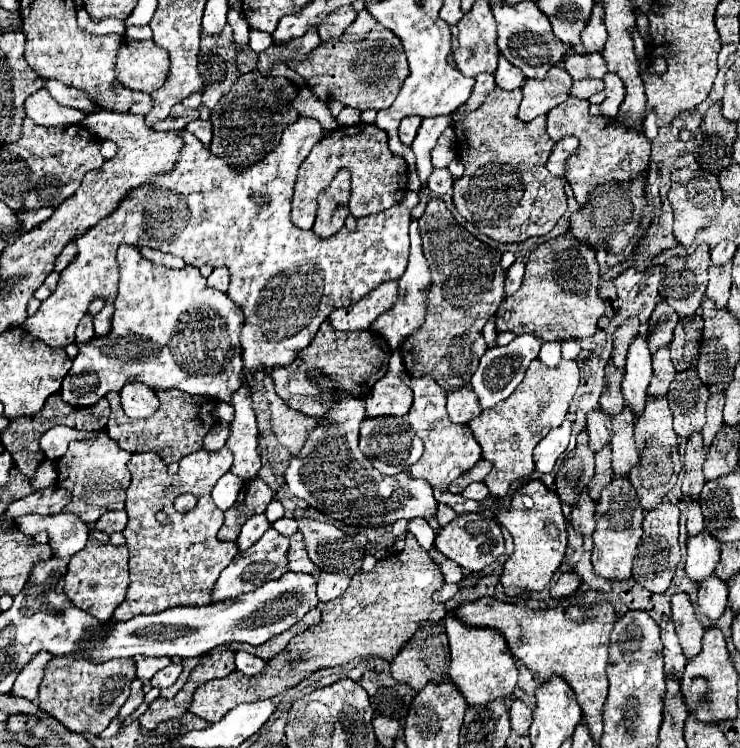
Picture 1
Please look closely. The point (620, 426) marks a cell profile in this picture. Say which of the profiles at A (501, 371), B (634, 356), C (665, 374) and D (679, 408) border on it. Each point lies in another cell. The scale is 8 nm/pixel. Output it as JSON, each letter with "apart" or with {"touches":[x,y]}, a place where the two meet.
{"A":"apart","B":{"touches":[630,409]},"C":"apart","D":"apart"}

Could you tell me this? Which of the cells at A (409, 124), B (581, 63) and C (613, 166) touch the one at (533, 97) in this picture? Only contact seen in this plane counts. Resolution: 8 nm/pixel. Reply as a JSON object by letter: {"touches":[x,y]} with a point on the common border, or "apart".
{"A":"apart","B":{"touches":[567,72]},"C":{"touches":[557,105]}}

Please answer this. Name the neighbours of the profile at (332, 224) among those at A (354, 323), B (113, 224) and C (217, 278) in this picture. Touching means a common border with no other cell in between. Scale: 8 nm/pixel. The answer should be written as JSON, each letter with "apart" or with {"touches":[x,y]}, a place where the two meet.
{"A":"apart","B":{"touches":[327,236]},"C":"apart"}

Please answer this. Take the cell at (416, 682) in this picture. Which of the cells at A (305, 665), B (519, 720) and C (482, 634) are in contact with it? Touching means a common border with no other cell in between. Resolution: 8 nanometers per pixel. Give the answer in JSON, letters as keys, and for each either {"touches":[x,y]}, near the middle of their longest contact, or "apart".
{"A":{"touches":[411,637]},"B":"apart","C":{"touches":[448,648]}}

